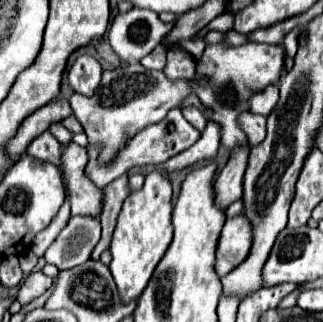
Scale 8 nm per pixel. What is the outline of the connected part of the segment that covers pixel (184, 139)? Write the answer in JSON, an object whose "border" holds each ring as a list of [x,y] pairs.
{"border":[[[175,107],[167,113],[167,117],[161,121],[161,123],[155,123],[151,127],[145,127],[143,131],[139,131],[133,139],[129,139],[129,143],[117,153],[117,157],[109,163],[109,165],[101,165],[97,163],[97,149],[95,147],[87,147],[87,153],[89,153],[89,165],[87,165],[87,175],[91,177],[91,181],[97,185],[97,187],[105,187],[107,183],[111,183],[113,179],[121,177],[123,173],[127,173],[131,167],[141,167],[141,165],[159,165],[163,161],[167,161],[169,157],[185,151],[187,147],[191,147],[197,139],[201,137],[201,133],[187,123],[187,119],[183,117],[181,109]]]}

